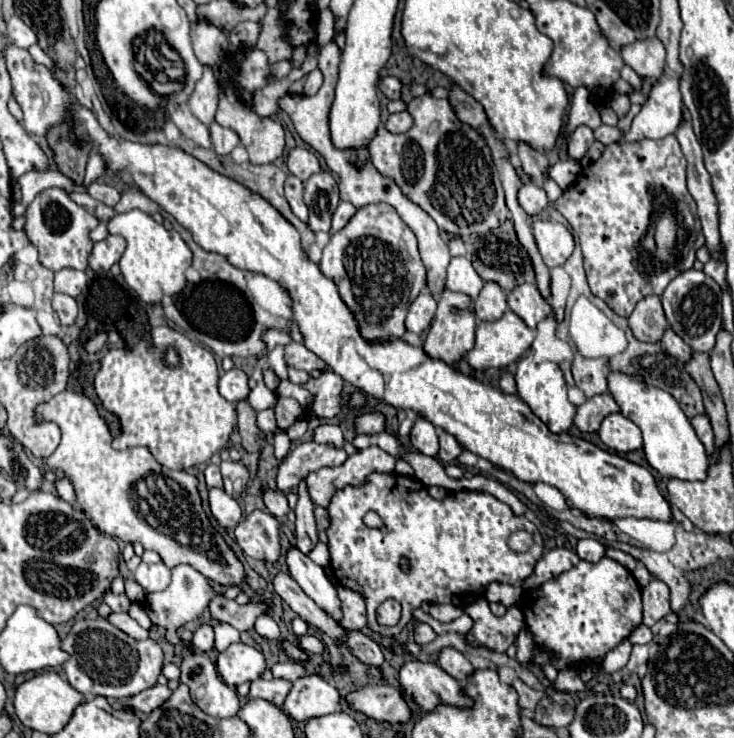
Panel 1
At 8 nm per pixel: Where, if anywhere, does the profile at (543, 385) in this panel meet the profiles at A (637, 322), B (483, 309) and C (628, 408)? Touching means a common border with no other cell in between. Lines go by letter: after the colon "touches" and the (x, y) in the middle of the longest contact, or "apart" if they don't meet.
A: apart
B: apart
C: apart

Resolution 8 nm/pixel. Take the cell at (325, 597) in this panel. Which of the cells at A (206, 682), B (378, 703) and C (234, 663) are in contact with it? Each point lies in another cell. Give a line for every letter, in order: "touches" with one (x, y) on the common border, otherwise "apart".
A: apart
B: apart
C: apart

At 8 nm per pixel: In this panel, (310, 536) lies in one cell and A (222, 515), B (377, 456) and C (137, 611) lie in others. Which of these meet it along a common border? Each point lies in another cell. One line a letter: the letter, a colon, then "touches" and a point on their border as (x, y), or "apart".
A: apart
B: touches (308, 494)
C: apart

